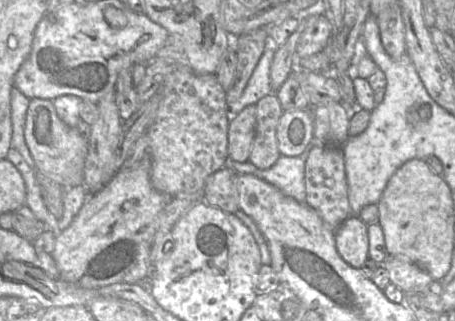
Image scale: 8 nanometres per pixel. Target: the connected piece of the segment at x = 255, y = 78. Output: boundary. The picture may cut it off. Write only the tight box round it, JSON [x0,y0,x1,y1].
[229,40,280,117]

